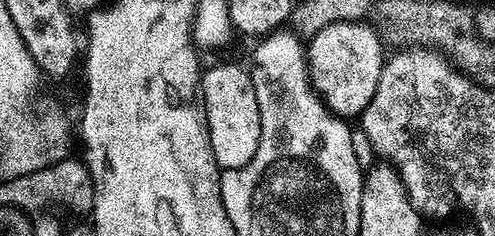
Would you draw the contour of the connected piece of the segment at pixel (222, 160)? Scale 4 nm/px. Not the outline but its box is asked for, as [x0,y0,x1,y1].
[202,62,262,171]

